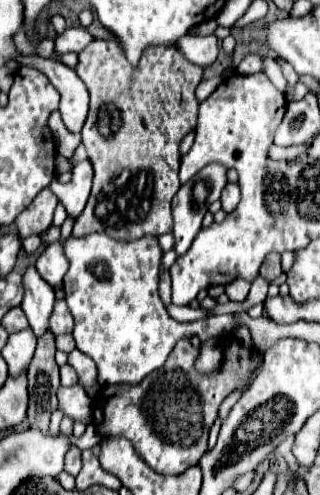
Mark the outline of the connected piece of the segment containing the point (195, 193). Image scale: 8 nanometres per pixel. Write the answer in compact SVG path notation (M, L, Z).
M209 164L201 172L197 172L187 184L183 184L179 188L179 192L175 194L175 198L173 198L173 236L175 236L175 248L173 250L177 252L177 256L185 254L191 248L197 232L201 230L201 222L203 222L205 212L209 210L211 202L219 200L225 182L227 182L225 168L221 164Z

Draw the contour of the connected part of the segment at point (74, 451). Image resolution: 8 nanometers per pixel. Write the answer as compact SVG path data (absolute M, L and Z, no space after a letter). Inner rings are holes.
M69 446L69 452L65 454L65 470L71 472L73 476L79 474L81 470L81 452L77 446Z

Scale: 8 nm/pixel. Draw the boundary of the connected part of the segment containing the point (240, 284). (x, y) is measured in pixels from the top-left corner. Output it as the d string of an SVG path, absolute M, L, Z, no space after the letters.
M237 278L237 280L233 280L231 284L227 284L225 286L225 292L227 292L227 296L231 298L231 300L245 300L245 296L249 294L249 288L251 288L251 282L247 282L247 280L243 280L243 278Z

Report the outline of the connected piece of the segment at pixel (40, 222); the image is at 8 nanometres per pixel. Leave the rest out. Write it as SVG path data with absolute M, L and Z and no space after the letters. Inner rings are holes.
M43 188L35 196L33 204L29 204L29 208L25 208L25 212L21 212L21 216L17 216L17 220L13 222L17 234L21 238L27 238L31 234L43 234L51 226L55 206L57 206L57 196L53 196L49 188Z

